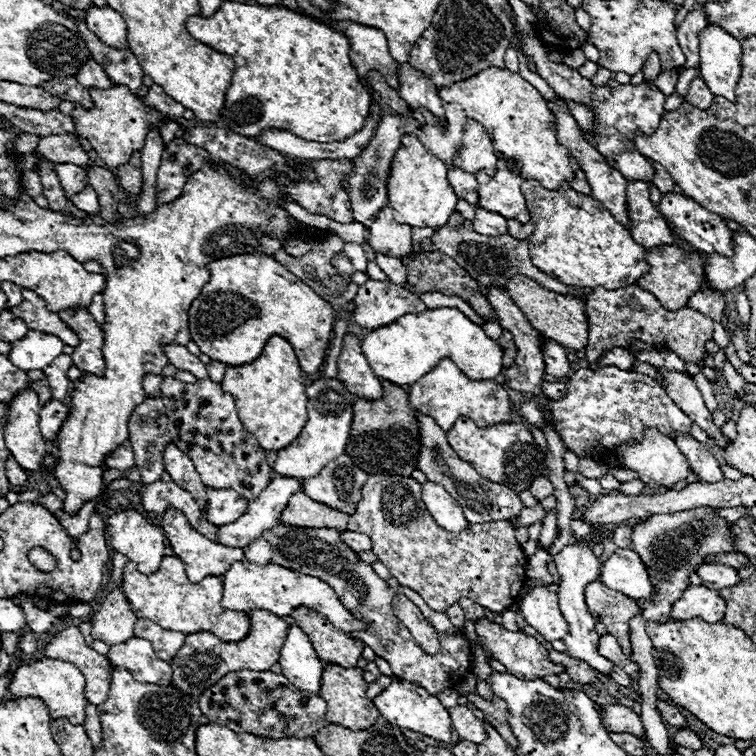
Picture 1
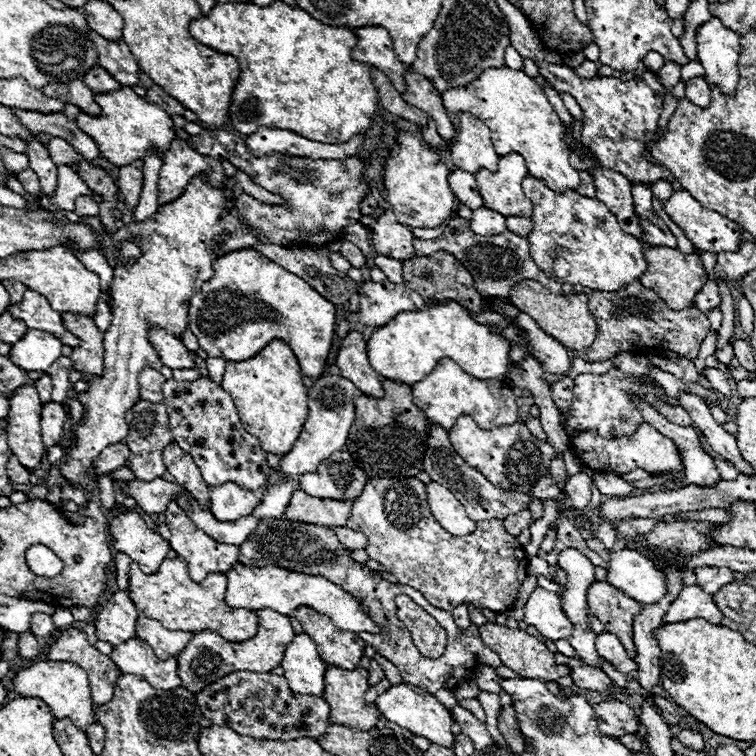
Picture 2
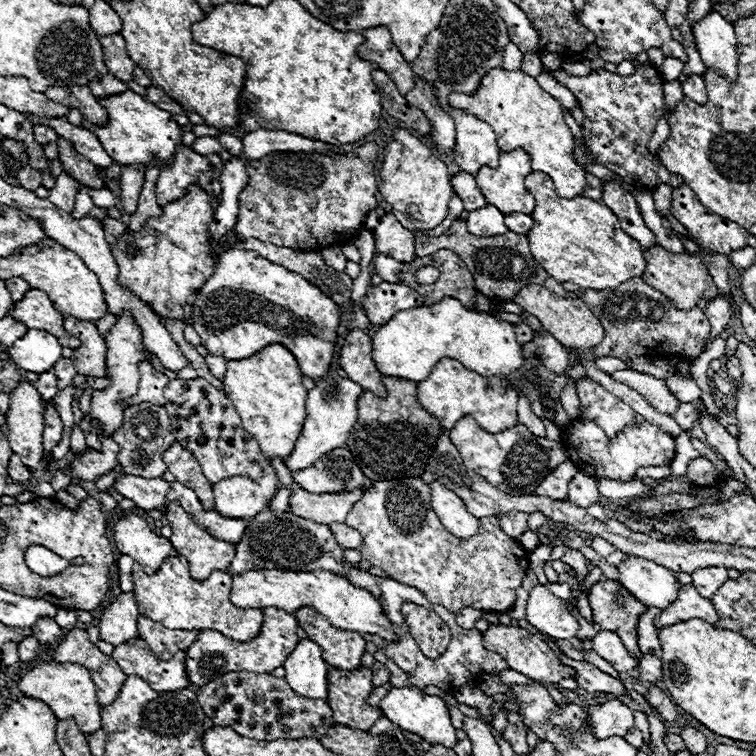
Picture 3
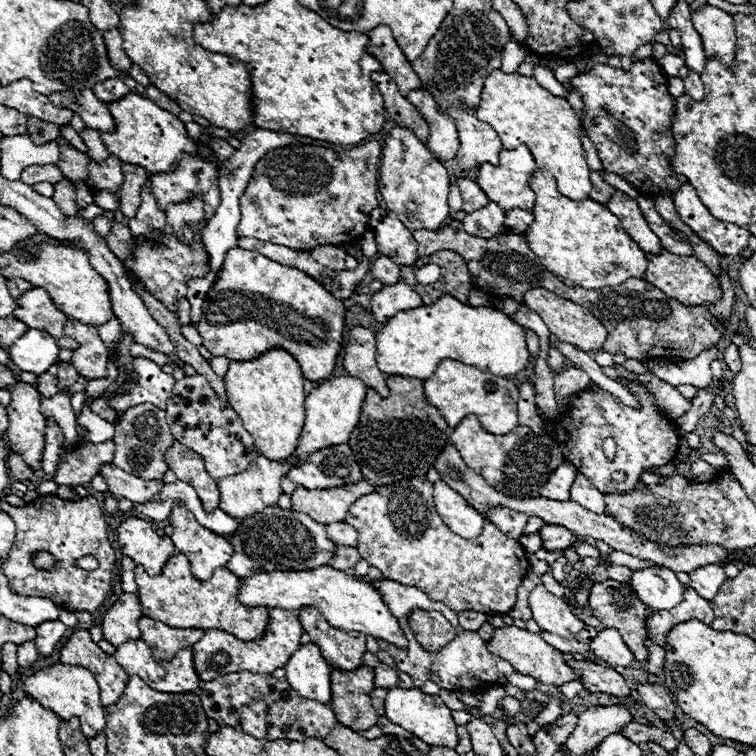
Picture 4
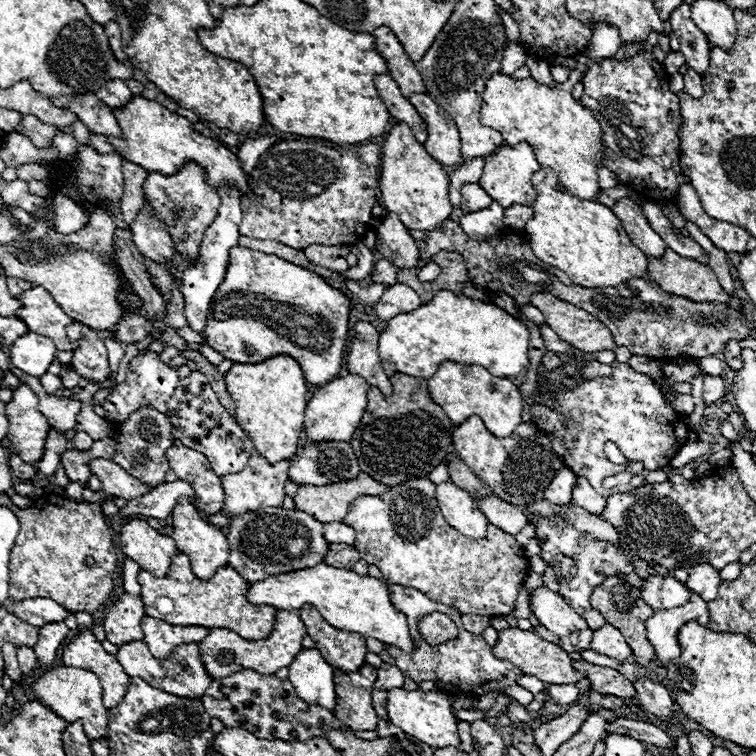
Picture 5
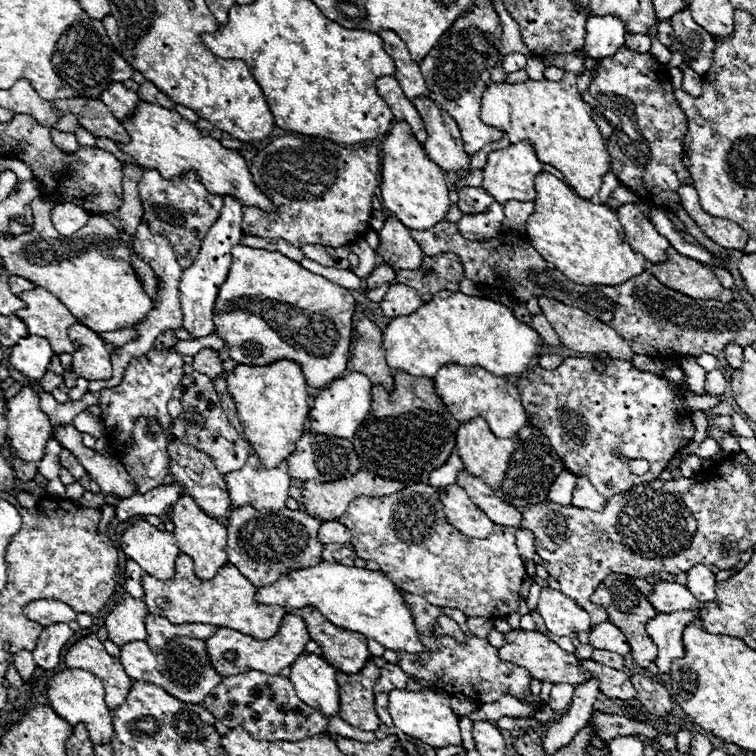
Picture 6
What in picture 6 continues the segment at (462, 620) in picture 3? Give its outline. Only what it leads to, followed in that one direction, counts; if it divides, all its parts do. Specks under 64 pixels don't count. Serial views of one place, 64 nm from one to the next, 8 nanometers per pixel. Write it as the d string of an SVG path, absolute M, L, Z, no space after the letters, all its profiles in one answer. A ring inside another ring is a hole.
M468 616L468 630L480 638L486 638L488 632L494 628L494 622L490 618L476 618L476 616Z

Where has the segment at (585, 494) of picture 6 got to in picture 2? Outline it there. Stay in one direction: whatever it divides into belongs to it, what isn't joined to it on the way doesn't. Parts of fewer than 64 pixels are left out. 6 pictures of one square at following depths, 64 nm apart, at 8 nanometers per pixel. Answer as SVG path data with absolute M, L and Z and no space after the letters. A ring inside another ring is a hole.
M578 472L566 480L566 492L568 492L574 508L580 510L580 508L590 504L590 496L592 496L590 494L590 482L592 482L592 478L584 472Z

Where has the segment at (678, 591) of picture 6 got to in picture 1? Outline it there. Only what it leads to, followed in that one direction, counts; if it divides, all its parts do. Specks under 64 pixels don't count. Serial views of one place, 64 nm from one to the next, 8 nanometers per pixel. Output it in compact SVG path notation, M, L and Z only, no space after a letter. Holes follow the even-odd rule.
M618 548L606 562L602 562L600 582L616 592L630 596L632 600L650 598L654 592L646 566L630 548Z

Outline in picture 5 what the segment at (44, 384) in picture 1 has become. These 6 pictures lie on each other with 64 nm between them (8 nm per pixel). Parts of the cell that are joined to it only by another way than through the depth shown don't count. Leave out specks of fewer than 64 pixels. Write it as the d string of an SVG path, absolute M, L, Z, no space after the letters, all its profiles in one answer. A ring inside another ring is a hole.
M56 360L56 364L52 364L52 368L48 368L48 372L44 376L40 376L40 382L44 386L44 390L48 394L54 394L56 390L62 388L62 382L60 382L60 362Z

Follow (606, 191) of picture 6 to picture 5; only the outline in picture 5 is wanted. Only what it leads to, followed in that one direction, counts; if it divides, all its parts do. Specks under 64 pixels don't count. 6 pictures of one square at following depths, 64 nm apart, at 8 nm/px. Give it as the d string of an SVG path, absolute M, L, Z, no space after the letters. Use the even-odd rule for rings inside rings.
M604 166L599 167L599 169L600 170L598 170L598 175L600 188L608 189L618 185L616 174L610 172L610 170Z

